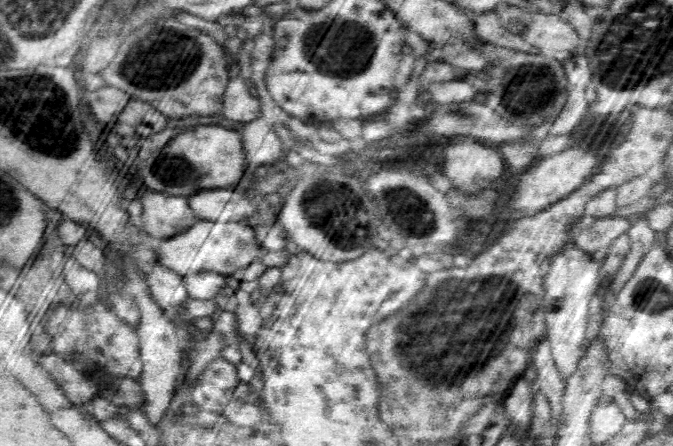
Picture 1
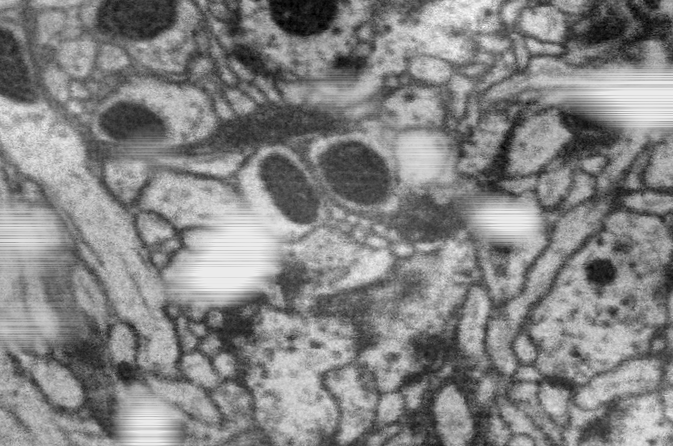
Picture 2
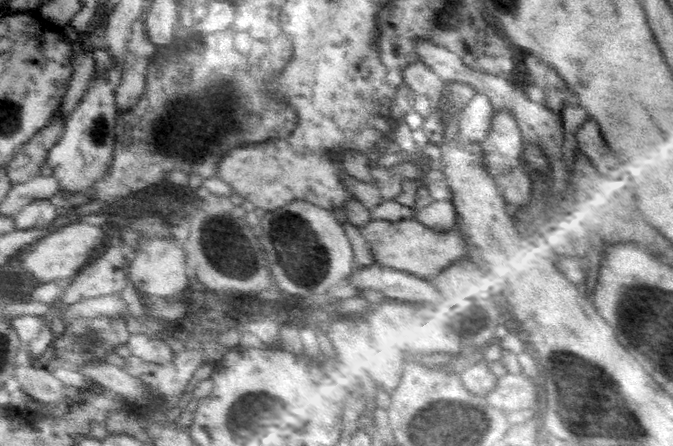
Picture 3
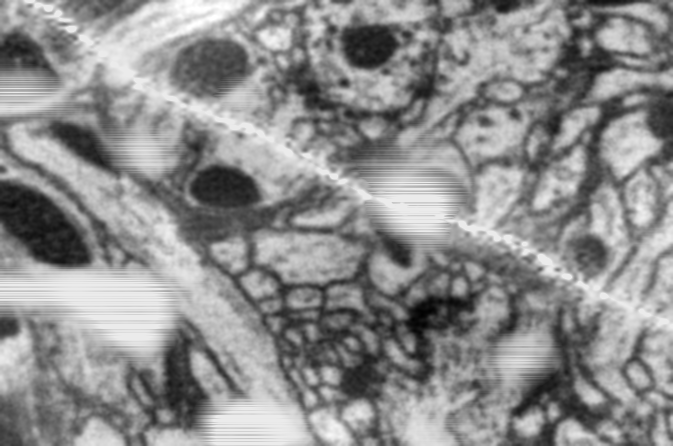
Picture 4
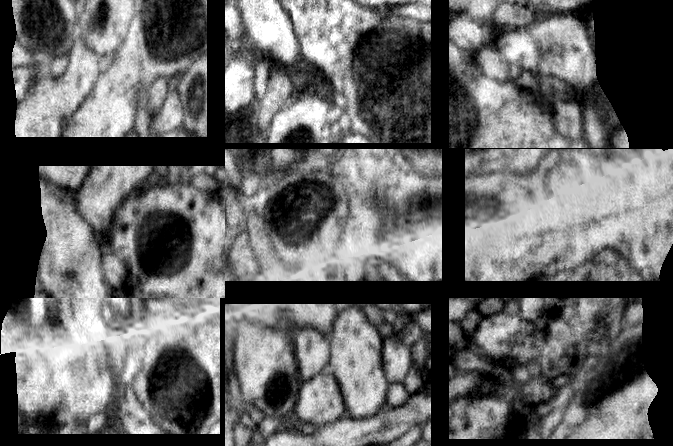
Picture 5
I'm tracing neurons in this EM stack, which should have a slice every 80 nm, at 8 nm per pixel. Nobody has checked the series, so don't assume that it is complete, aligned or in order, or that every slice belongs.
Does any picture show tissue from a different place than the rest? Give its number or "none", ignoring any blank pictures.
none

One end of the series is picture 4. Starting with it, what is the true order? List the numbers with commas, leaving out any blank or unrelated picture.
4, 2, 3, 1, 5

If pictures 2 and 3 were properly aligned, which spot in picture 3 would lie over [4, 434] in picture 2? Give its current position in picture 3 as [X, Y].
[612, 36]

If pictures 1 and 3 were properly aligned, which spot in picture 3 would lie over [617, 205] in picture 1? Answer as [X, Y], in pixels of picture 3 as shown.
[19, 212]

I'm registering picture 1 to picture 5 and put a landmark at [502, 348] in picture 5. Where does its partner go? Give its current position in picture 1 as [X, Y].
[199, 384]

